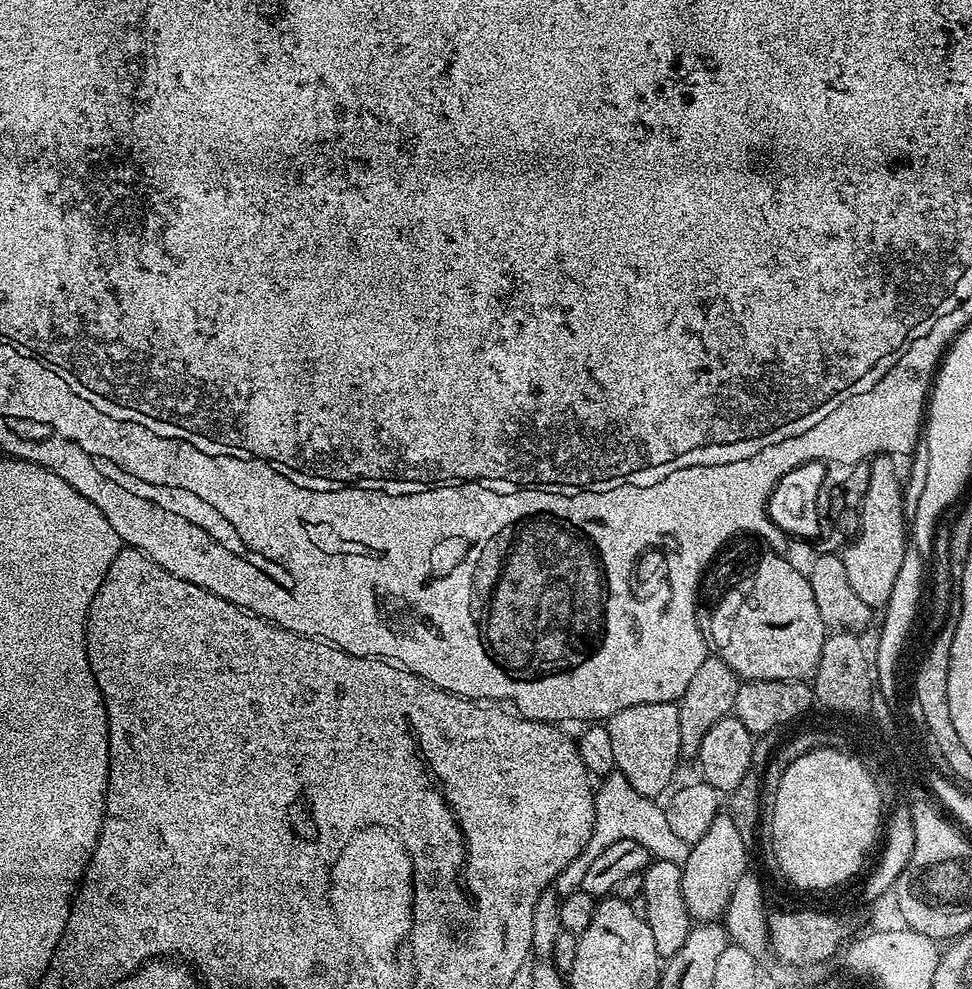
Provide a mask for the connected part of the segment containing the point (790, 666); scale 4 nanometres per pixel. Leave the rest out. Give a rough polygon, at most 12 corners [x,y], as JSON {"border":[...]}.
{"border":[[764,560],[720,656],[741,681],[807,681],[822,614],[807,575]]}

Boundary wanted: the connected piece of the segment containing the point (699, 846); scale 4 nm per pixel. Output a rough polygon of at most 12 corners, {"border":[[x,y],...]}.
{"border":[[726,814],[689,847],[682,898],[693,921],[723,917],[749,871]]}

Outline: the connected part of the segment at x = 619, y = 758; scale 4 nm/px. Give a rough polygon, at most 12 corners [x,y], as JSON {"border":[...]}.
{"border":[[679,703],[608,717],[616,771],[663,797],[682,760]]}

